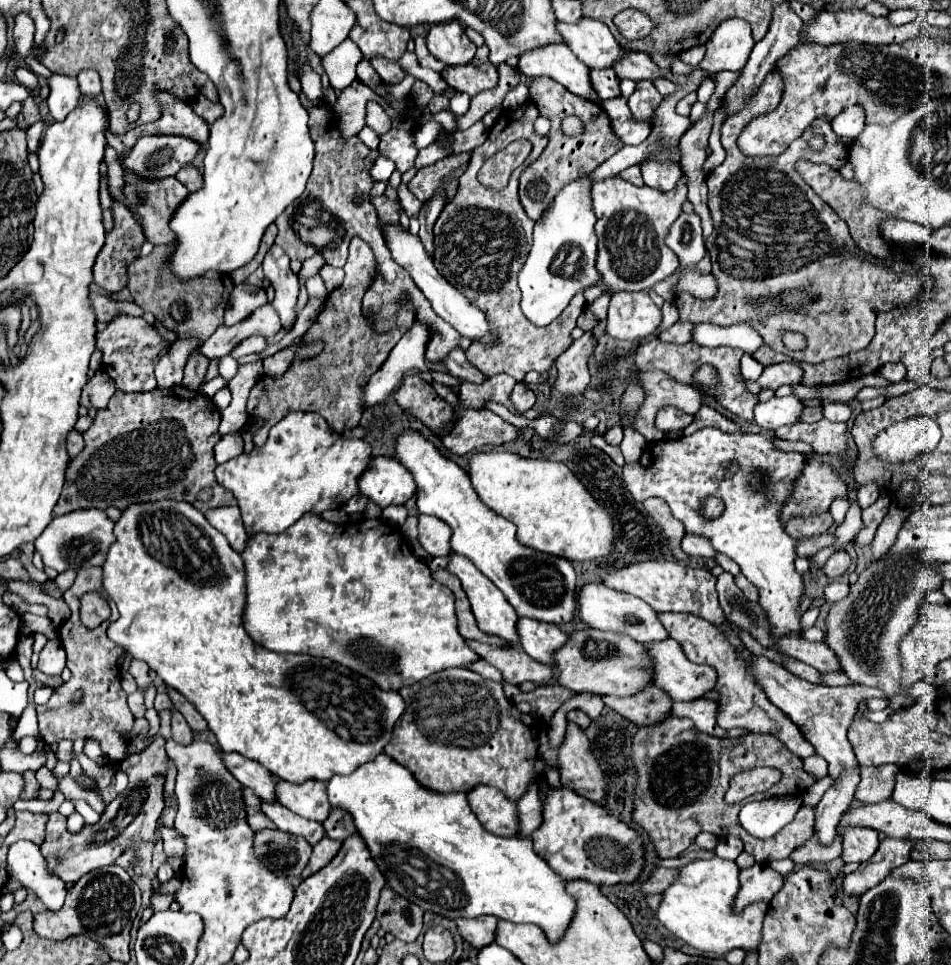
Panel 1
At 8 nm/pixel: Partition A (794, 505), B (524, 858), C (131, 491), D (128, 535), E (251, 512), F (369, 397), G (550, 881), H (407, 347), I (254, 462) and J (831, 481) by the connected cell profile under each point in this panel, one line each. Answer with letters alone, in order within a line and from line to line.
A J
B G
C
D
E I
F H

